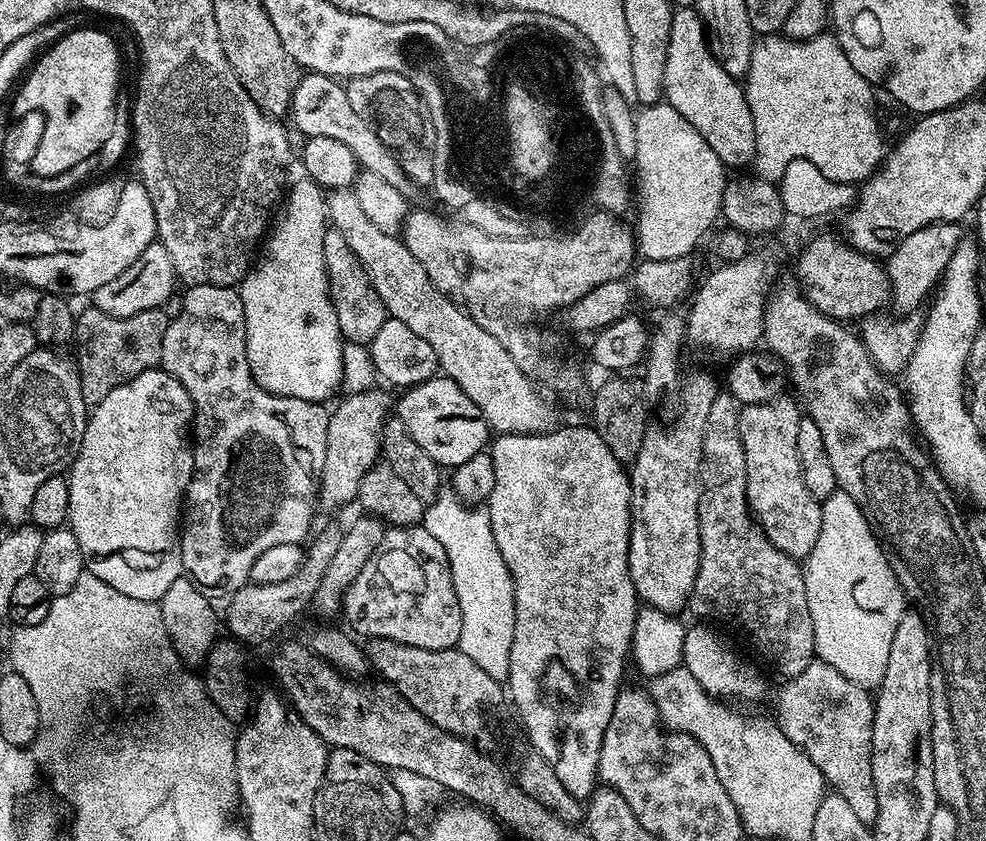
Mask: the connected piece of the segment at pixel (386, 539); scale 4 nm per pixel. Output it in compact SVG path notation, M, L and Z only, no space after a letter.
M423 526L389 527L382 538L382 546L378 546L378 550L374 550L370 562L366 562L366 566L362 566L358 578L354 578L354 582L344 591L342 616L345 616L352 623L353 629L351 628L351 631L353 633L361 632L364 638L386 638L387 640L402 642L408 646L422 646L424 650L446 650L457 647L462 634L462 610L458 606L458 594L454 590L454 578L450 574L450 562L446 550L442 548L442 542L438 542L438 538L434 538L434 534L430 534L430 530L426 530Z

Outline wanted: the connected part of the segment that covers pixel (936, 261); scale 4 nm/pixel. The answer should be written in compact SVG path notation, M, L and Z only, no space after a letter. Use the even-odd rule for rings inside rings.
M959 223L931 224L922 230L914 230L914 234L910 234L910 238L906 238L893 248L892 255L887 257L886 267L888 281L892 283L894 304L896 300L897 306L901 308L899 310L901 313L915 313L916 307L924 299L927 301L930 293L939 285L940 277L943 276L954 250L962 239L960 227ZM928 291L930 291L929 296Z

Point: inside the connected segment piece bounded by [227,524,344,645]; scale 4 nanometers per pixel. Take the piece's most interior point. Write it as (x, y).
(256, 612)

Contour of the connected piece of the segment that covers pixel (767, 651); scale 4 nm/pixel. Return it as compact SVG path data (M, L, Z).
M718 394L710 402L710 414L706 414L706 430L702 438L702 462L700 463L700 501L698 502L698 526L700 527L700 565L696 575L696 584L692 588L690 597L690 608L701 612L704 616L713 616L716 620L725 620L728 624L740 628L740 632L781 672L781 677L797 676L817 659L816 643L814 642L814 622L810 614L810 606L806 602L806 582L804 581L804 570L801 561L787 556L778 546L768 541L768 535L763 528L756 523L746 498L746 454L742 450L742 438L740 437L740 410L741 405L734 397L727 394Z

